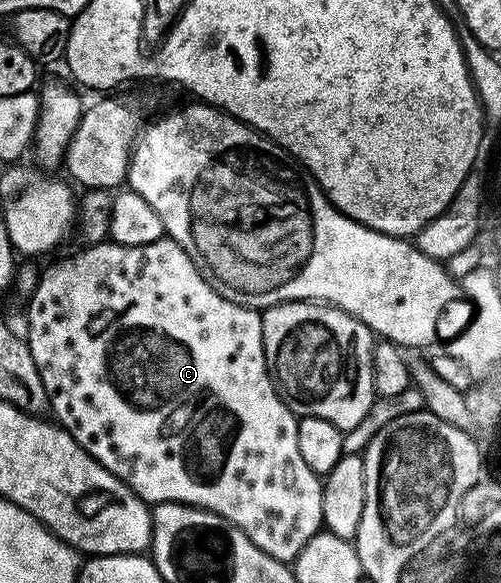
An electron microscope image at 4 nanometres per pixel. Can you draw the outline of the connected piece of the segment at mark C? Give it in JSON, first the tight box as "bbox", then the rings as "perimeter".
{"bbox":[27,236,323,564],"perimeter":[[[162,236],[159,240],[142,246],[121,246],[118,242],[106,240],[86,245],[84,248],[86,250],[79,251],[73,259],[65,258],[62,262],[57,262],[54,266],[47,267],[46,270],[42,269],[37,280],[35,292],[30,296],[27,303],[27,309],[29,309],[29,334],[27,333],[27,341],[31,348],[31,356],[35,356],[35,368],[39,368],[39,377],[43,379],[43,388],[47,388],[52,417],[96,462],[103,464],[103,468],[107,468],[107,472],[111,472],[119,480],[123,480],[123,484],[127,484],[132,488],[146,504],[182,502],[183,505],[195,506],[198,510],[210,510],[211,513],[218,514],[221,518],[226,518],[232,526],[244,532],[260,550],[267,552],[267,556],[286,564],[296,562],[299,552],[303,550],[307,540],[311,540],[316,534],[322,533],[323,496],[321,495],[321,487],[323,482],[318,474],[311,472],[311,468],[307,468],[307,463],[303,460],[303,456],[299,456],[298,415],[287,408],[287,404],[277,395],[277,390],[273,387],[273,378],[269,374],[267,360],[265,359],[265,349],[263,348],[261,314],[252,306],[240,306],[223,296],[219,296],[219,292],[215,292],[211,288],[211,284],[207,284],[207,280],[203,280],[203,276],[197,271],[195,264],[187,256],[187,252],[183,252],[181,245],[168,236]]]}

